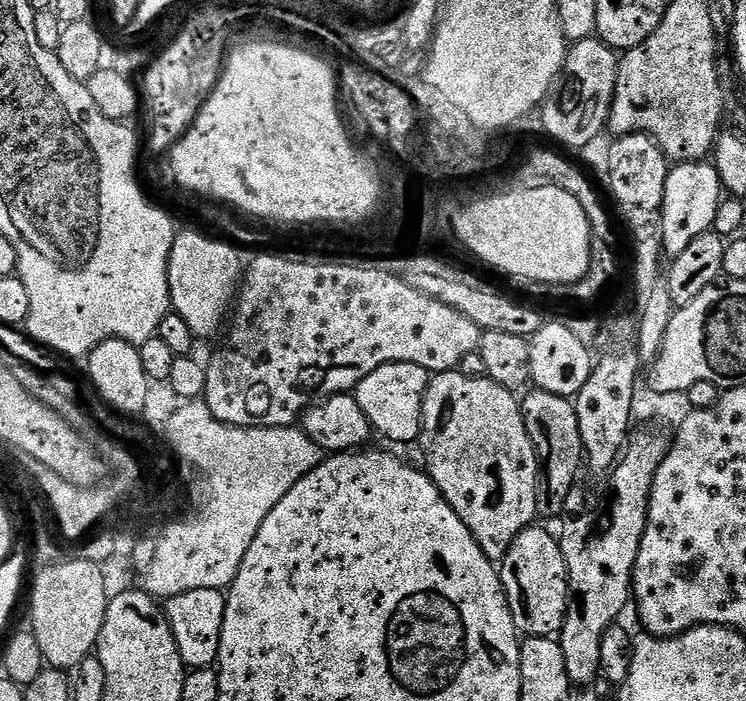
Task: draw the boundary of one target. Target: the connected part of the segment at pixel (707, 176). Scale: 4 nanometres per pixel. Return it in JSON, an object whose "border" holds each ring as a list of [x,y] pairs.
{"border":[[[707,159],[686,160],[669,167],[666,198],[662,202],[661,246],[663,255],[671,258],[682,254],[694,238],[713,231],[712,223],[722,201],[722,189],[715,163]]]}

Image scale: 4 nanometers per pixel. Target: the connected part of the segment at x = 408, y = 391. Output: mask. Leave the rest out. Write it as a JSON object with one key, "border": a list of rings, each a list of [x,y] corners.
{"border":[[[394,362],[378,366],[354,389],[358,406],[362,406],[362,414],[388,440],[396,444],[408,444],[419,441],[420,419],[422,418],[422,402],[428,389],[430,374],[422,366],[414,366],[410,362]]]}

